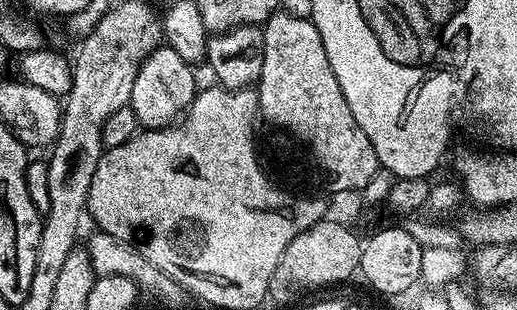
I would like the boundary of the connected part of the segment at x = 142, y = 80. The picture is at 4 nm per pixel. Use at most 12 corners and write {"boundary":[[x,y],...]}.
{"boundary":[[158,47],[135,75],[129,105],[164,129],[199,92],[189,65]]}

